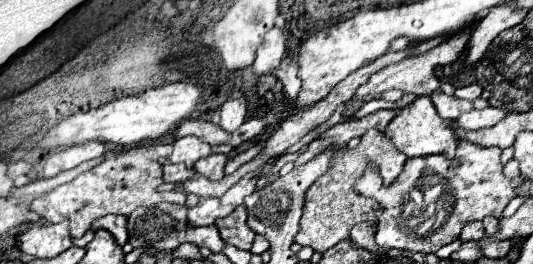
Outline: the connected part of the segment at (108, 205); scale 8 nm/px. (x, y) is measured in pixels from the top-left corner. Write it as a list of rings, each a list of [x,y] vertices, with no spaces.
[[[150,143],[132,147],[128,151],[106,151],[106,161],[98,167],[78,175],[74,181],[64,183],[50,193],[32,201],[30,209],[44,217],[48,223],[60,223],[62,219],[70,221],[72,237],[82,237],[94,219],[104,217],[108,213],[130,215],[136,207],[152,207],[158,203],[186,203],[184,193],[160,193],[158,185],[162,183],[162,167],[158,159],[162,155],[170,155],[172,145],[168,143]]]

